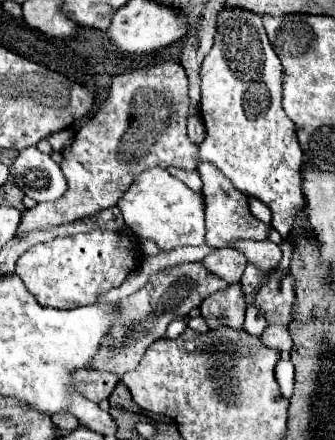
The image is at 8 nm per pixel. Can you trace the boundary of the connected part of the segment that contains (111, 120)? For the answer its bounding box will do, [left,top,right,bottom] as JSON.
[18,63,198,233]

